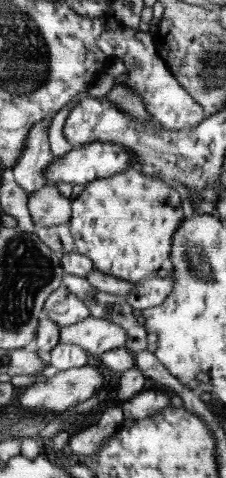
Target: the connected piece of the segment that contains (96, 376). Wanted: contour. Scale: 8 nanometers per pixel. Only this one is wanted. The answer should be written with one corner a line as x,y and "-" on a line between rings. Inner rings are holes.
84,365
82,368
73,368
70,370
53,371
49,377
42,381
28,386
24,393
18,399
20,407
24,409
48,409
55,415
68,411
70,407
75,407
87,399
97,400
100,396
100,389
104,387
102,375
90,365

